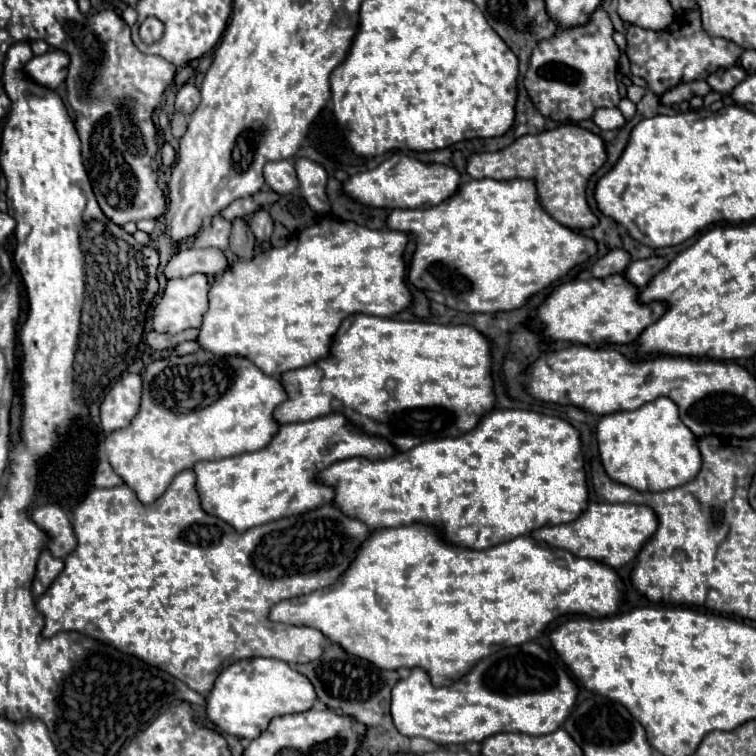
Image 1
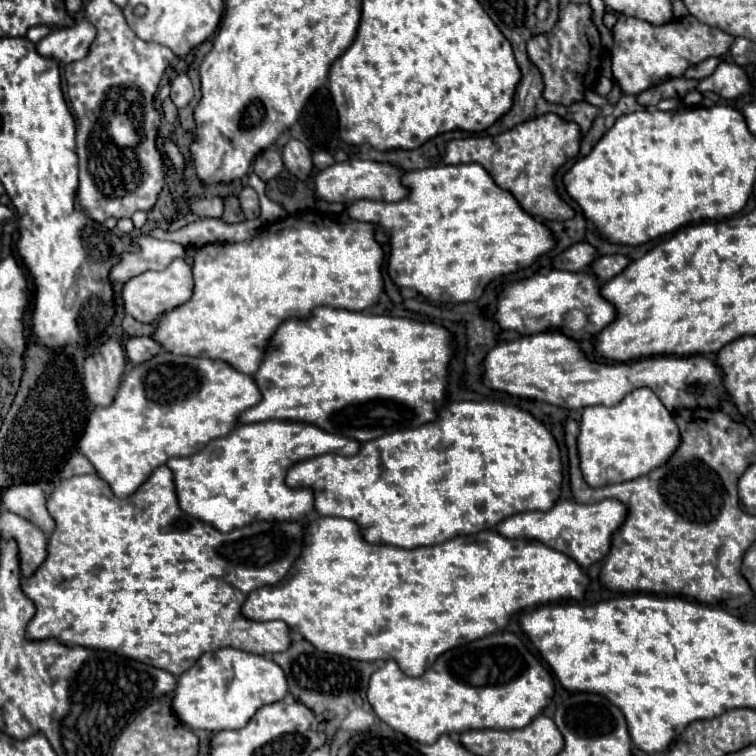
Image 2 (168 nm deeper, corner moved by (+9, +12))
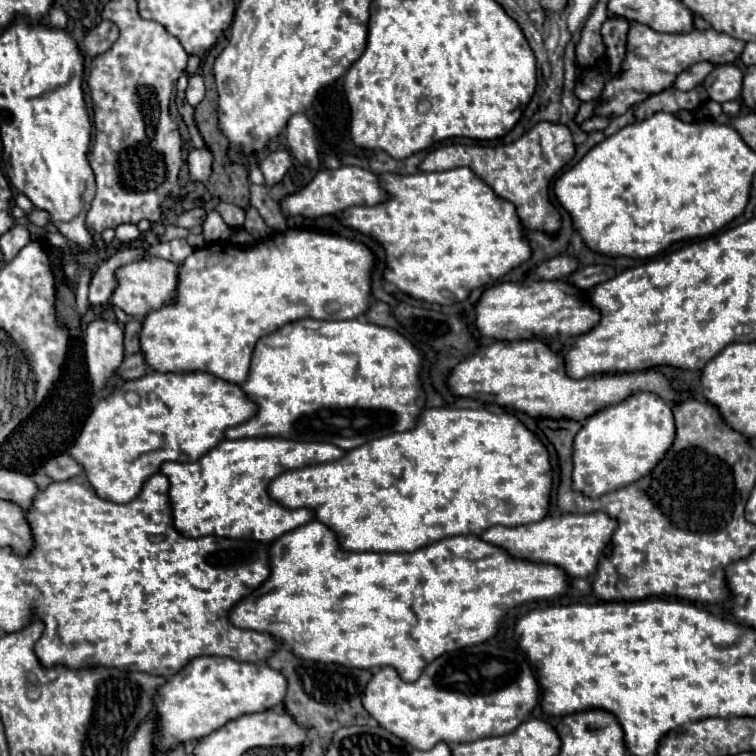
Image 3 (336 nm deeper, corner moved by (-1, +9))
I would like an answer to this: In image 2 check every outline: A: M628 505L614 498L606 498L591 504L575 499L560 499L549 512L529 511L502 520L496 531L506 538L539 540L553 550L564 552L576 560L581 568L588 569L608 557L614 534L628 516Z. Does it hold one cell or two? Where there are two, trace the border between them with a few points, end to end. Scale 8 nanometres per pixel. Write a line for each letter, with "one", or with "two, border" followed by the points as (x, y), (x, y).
A: one

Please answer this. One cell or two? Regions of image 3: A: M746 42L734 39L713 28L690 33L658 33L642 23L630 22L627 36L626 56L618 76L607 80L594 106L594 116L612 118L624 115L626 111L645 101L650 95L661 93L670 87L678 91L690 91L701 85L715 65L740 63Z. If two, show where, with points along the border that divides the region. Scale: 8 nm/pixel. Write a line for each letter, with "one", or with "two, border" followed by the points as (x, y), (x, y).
A: two, border (714, 65), (710, 62), (700, 61), (688, 66), (673, 81), (673, 86)

